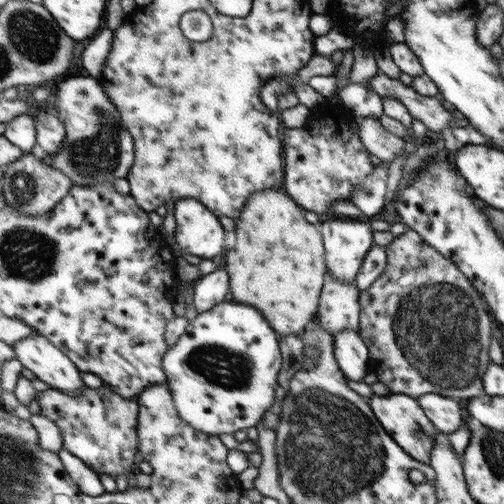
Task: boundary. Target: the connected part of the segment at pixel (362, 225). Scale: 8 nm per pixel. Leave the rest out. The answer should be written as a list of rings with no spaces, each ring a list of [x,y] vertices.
[[[334,219],[320,223],[329,273],[342,282],[356,283],[362,260],[373,247],[372,230],[366,226],[366,221]]]

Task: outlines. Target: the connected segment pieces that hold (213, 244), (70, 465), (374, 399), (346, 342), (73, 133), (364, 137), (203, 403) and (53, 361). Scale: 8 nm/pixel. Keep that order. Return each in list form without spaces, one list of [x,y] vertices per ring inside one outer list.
[[[183,198],[175,202],[174,237],[181,252],[202,259],[214,258],[224,250],[224,230],[212,210],[200,200]]]
[[[63,447],[60,449],[60,457],[69,472],[69,476],[73,478],[74,483],[78,485],[82,493],[88,496],[100,496],[105,493],[99,475],[91,470],[85,462]]]
[[[390,393],[387,396],[377,396],[373,394],[370,398],[369,405],[372,406],[373,413],[378,417],[378,420],[381,421],[383,427],[390,432],[390,436],[392,436],[411,457],[429,464],[432,458],[433,444],[436,442],[435,438],[439,431],[436,425],[433,424],[433,421],[425,415],[424,410],[420,406],[420,402],[414,397],[406,396],[405,393]]]
[[[341,331],[334,336],[334,356],[342,373],[360,382],[369,372],[369,351],[359,331]]]
[[[68,78],[64,82],[54,82],[53,92],[58,118],[65,126],[67,138],[55,156],[47,155],[46,163],[64,172],[73,181],[73,186],[113,183],[116,178],[125,178],[136,159],[136,142],[100,79]]]
[[[372,117],[362,119],[360,140],[376,158],[388,163],[392,162],[396,156],[403,155],[406,148],[404,139],[386,130],[379,120]]]
[[[222,301],[222,304],[198,313],[195,318],[189,320],[186,332],[178,337],[176,346],[166,352],[164,366],[168,377],[165,383],[169,385],[182,420],[200,432],[219,436],[233,435],[237,430],[256,427],[264,412],[272,408],[282,358],[278,350],[278,338],[274,336],[274,328],[256,308],[247,304]]]
[[[38,332],[16,343],[13,349],[23,367],[51,388],[68,395],[78,395],[87,387],[78,368]]]

